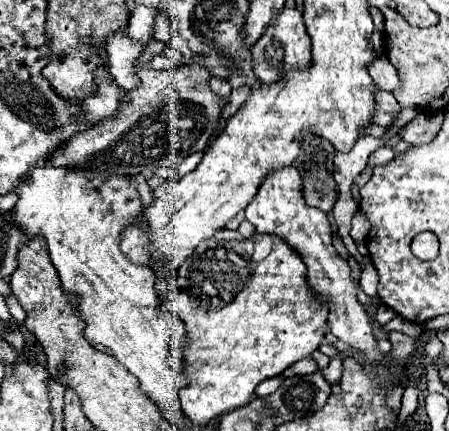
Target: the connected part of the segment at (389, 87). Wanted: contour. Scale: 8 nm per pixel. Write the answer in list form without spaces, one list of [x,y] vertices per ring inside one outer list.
[[[376,57],[376,61],[372,63],[372,69],[368,69],[368,71],[372,73],[372,79],[376,81],[378,89],[392,93],[394,89],[400,87],[400,77],[398,77],[396,69],[392,69],[388,59],[382,61],[382,57]]]

